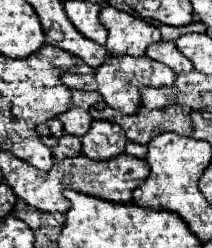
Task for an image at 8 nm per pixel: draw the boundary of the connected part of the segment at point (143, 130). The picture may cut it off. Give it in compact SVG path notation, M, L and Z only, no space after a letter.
M98 103L90 107L90 115L92 119L104 119L104 121L112 121L120 125L130 141L136 141L142 145L146 145L156 133L174 131L178 135L188 135L192 129L190 109L182 105L172 105L164 109L152 109L152 111L148 111L142 105L138 107L138 113L122 115L118 109Z

